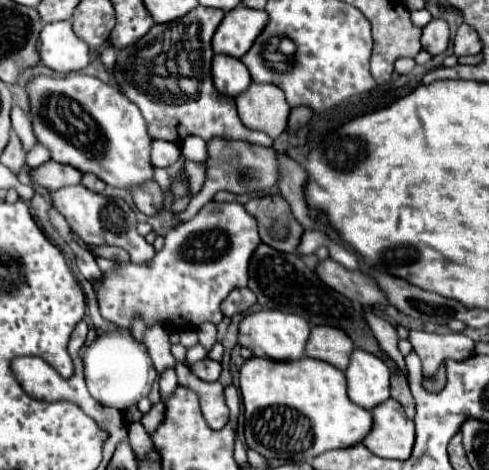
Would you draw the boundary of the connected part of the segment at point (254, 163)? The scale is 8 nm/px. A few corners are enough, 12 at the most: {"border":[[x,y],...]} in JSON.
{"border":[[213,137],[207,179],[177,221],[189,221],[217,191],[277,185],[271,147]]}

